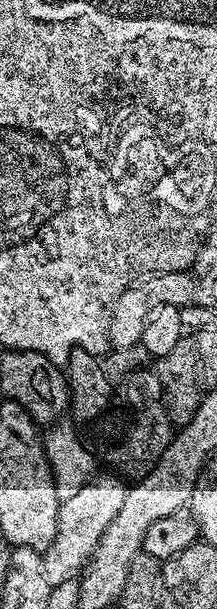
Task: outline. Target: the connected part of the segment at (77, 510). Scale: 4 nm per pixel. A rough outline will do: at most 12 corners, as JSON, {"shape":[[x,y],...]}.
{"shape":[[99,476],[59,503],[42,555],[52,588],[85,569],[124,504],[121,477]]}

